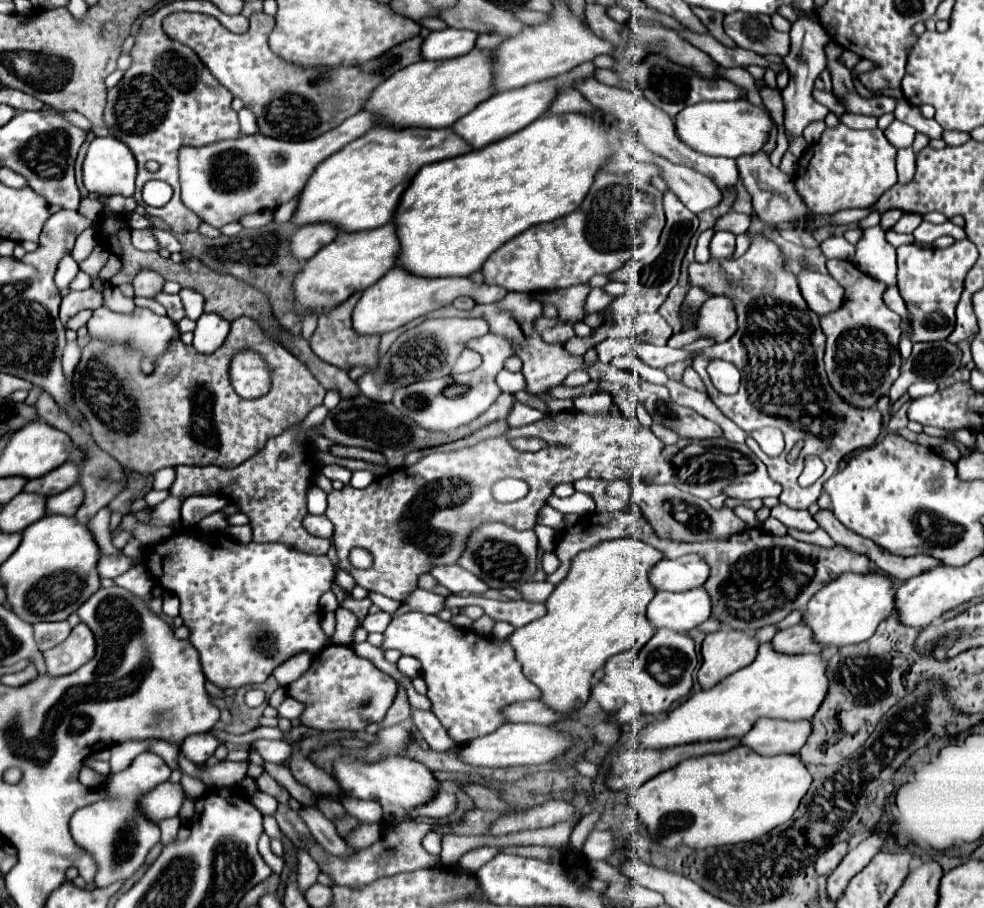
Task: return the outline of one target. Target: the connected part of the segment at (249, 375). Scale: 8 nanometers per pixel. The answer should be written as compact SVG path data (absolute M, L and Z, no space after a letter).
M240 352L230 366L230 384L240 398L260 398L270 390L270 372L256 352Z

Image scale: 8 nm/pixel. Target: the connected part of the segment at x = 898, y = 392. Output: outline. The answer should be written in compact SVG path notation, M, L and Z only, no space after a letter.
M948 340L916 342L910 358L904 360L900 368L898 380L890 388L890 398L898 400L914 382L928 380L942 384L960 368L960 358L960 348L956 344L950 344Z

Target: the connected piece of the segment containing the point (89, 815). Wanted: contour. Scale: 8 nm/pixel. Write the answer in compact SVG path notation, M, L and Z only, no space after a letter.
M142 752L134 758L134 762L128 768L106 776L106 800L100 800L74 812L70 820L70 834L74 842L96 860L96 888L106 888L114 882L126 882L144 864L150 848L160 840L158 824L144 816L138 800L150 790L154 790L158 784L166 782L170 774L172 770L164 764L164 760L158 754Z

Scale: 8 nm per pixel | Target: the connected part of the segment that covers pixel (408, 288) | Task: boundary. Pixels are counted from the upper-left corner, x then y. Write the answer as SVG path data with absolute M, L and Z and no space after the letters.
M394 266L372 288L362 292L362 298L358 300L352 314L352 326L360 336L372 336L372 334L382 336L412 322L418 316L424 316L432 310L452 304L454 298L458 296L470 296L480 304L488 304L502 300L506 294L508 290L504 290L502 286L488 286L488 284L478 286L470 278L418 278Z

